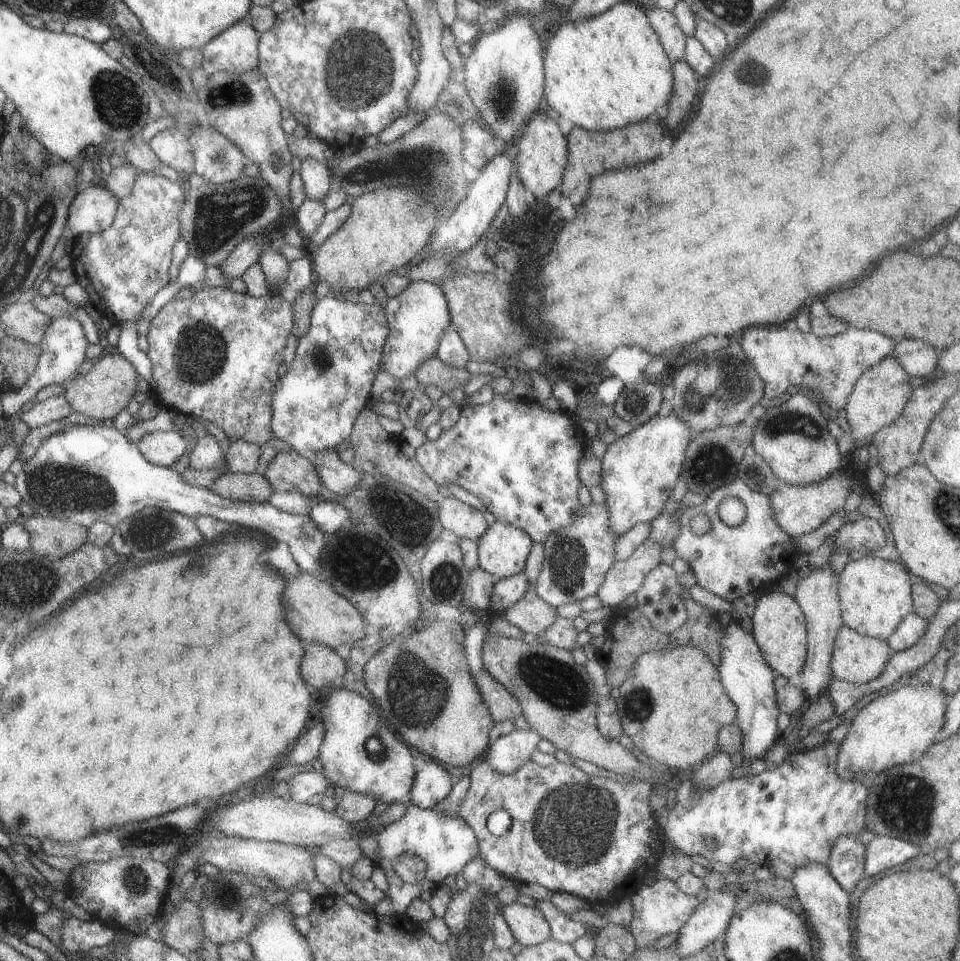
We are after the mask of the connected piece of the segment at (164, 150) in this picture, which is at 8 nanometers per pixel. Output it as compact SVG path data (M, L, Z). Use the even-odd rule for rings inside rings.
M172 126L156 134L149 142L154 155L160 165L168 166L178 171L193 173L194 154L193 145L177 127Z

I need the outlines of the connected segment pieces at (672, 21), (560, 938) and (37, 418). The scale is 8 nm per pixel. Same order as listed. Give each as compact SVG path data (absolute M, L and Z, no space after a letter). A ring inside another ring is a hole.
M657 7L645 9L650 26L656 32L660 45L666 50L671 62L681 60L685 54L684 32L671 11Z
M536 900L536 907L544 914L550 926L551 938L557 942L572 944L574 940L578 940L593 929L587 924L574 922L572 918L556 908L551 900Z
M60 394L60 396L51 397L43 402L31 403L24 409L22 420L30 429L34 429L52 422L58 422L58 420L62 420L68 414L73 413L66 398Z

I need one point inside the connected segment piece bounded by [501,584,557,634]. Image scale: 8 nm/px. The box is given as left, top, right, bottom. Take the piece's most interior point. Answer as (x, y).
(530, 614)

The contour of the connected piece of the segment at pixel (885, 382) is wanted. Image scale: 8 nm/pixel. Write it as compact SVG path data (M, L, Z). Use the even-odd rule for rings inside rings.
M884 358L872 368L864 370L844 406L854 442L859 444L864 438L873 438L884 426L890 426L900 416L914 390L908 372L894 358Z

